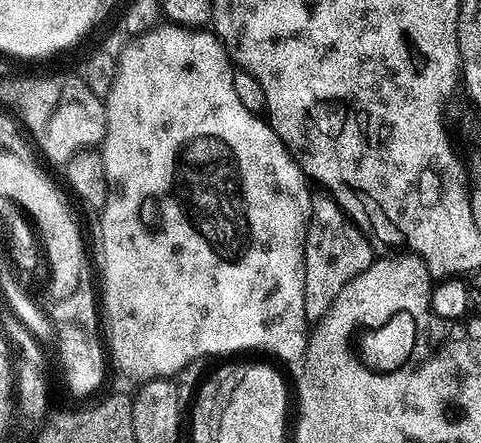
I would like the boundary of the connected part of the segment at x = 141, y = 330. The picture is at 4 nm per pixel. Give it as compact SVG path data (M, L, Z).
M166 22L141 36L133 37L129 43L122 56L120 52L117 57L116 78L112 82L112 90L104 97L106 136L100 145L104 170L110 183L110 196L100 209L100 304L104 309L105 327L106 324L110 327L109 355L112 360L114 355L114 360L124 375L131 376L137 382L174 378L194 360L202 360L206 356L222 356L225 352L246 352L249 348L271 352L282 360L301 361L305 357L308 343L308 321L304 314L304 242L312 195L308 178L269 123L261 115L249 112L240 103L234 85L235 65L227 54L226 47L213 31L184 28L173 22Z

